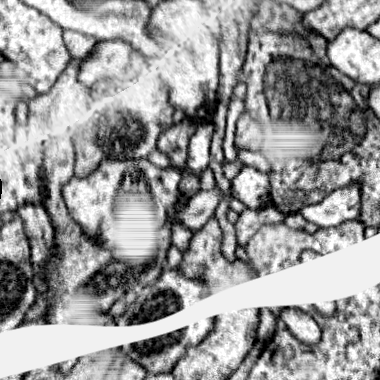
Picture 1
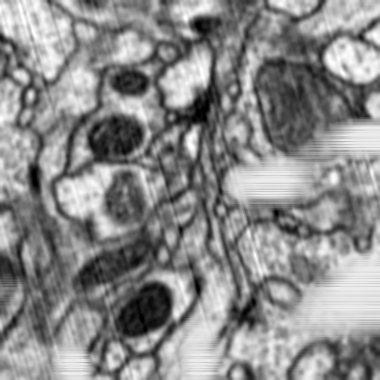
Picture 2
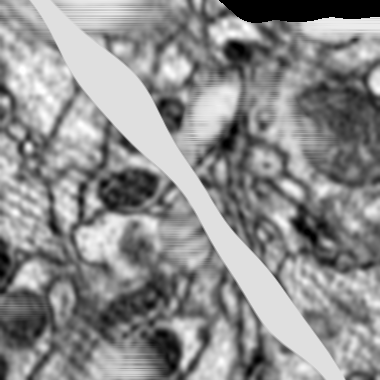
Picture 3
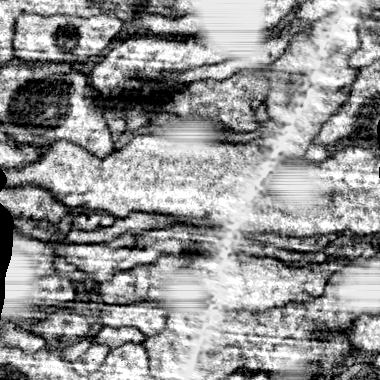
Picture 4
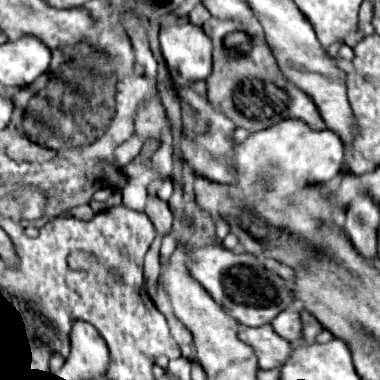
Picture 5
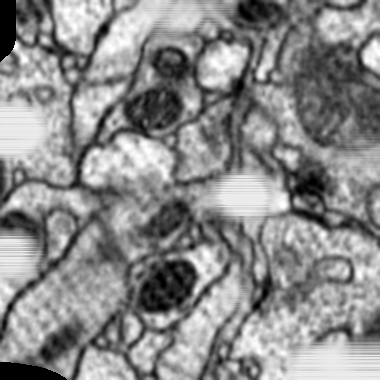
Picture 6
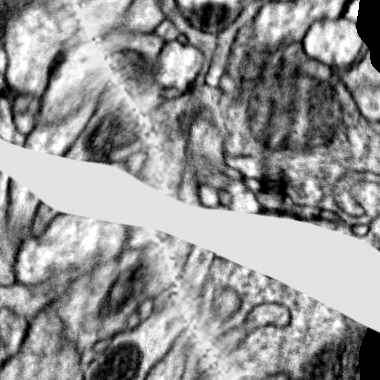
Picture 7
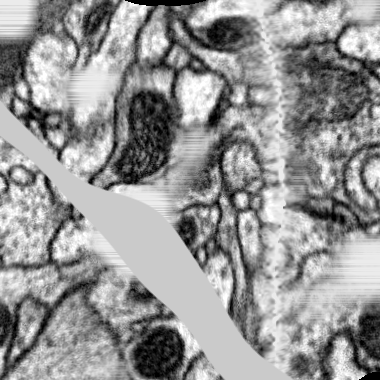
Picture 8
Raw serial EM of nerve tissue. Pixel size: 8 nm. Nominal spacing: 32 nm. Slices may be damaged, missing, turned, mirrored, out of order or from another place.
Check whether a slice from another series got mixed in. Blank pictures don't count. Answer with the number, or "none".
4

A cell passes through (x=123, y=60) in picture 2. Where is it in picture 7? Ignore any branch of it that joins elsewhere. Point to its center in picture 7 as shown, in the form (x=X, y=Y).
(x=146, y=14)

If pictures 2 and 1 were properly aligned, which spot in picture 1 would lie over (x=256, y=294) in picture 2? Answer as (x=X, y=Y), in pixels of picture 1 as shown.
(x=275, y=324)

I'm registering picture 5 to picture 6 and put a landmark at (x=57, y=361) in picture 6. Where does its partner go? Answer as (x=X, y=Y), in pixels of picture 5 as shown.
(x=371, y=355)

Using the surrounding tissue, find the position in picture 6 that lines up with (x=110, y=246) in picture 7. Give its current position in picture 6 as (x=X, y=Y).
(x=161, y=173)

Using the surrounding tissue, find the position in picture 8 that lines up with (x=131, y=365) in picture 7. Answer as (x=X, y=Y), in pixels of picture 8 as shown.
(x=173, y=350)

